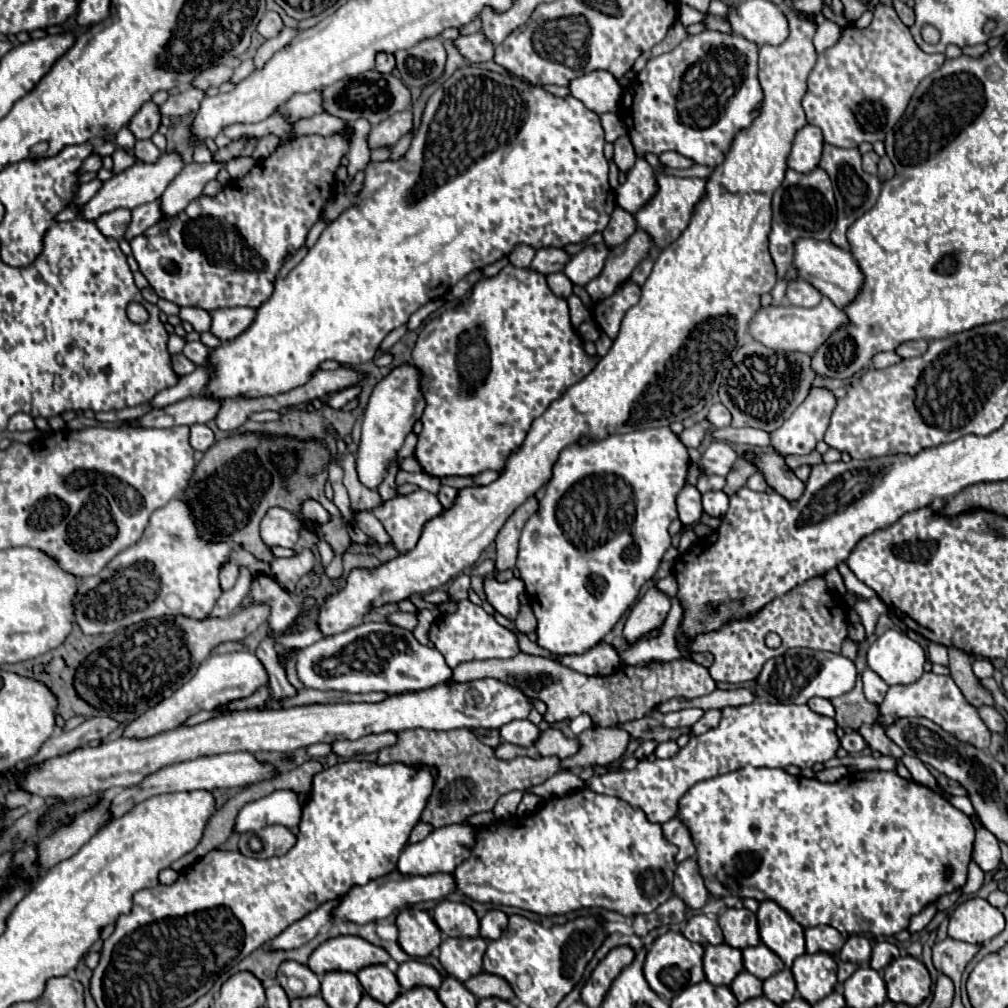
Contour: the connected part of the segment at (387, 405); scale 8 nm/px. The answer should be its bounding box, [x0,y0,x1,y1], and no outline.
[357,364,425,490]

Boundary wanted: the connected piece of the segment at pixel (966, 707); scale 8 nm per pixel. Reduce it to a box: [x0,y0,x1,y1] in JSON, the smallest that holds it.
[877,672,991,750]

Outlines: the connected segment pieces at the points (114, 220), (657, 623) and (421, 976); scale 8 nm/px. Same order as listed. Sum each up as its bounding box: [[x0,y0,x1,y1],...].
[[95,208,129,240],[623,588,669,644],[397,960,441,990]]

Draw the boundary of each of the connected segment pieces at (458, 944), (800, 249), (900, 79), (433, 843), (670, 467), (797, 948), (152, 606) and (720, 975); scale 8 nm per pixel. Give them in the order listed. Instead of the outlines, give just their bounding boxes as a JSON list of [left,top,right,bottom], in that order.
[[439,938,485,982],[793,238,861,308],[803,4,945,148],[399,824,473,876],[517,428,689,656],[757,900,805,968],[75,500,229,634],[703,944,743,986]]

